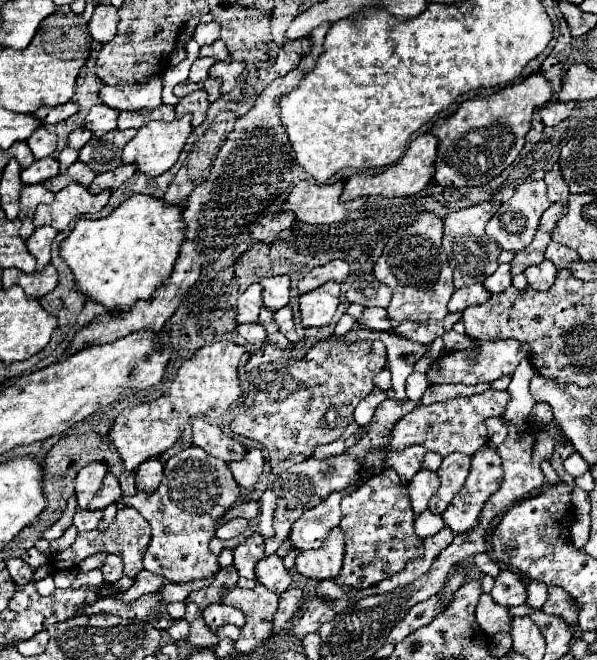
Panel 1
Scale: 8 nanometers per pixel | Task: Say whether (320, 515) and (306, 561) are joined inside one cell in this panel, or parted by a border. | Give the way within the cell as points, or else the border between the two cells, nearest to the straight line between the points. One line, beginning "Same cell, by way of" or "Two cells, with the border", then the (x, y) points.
Two cells, with the border (300, 551), (320, 548), (324, 544), (324, 541), (327, 539), (328, 533), (333, 528), (339, 527)

